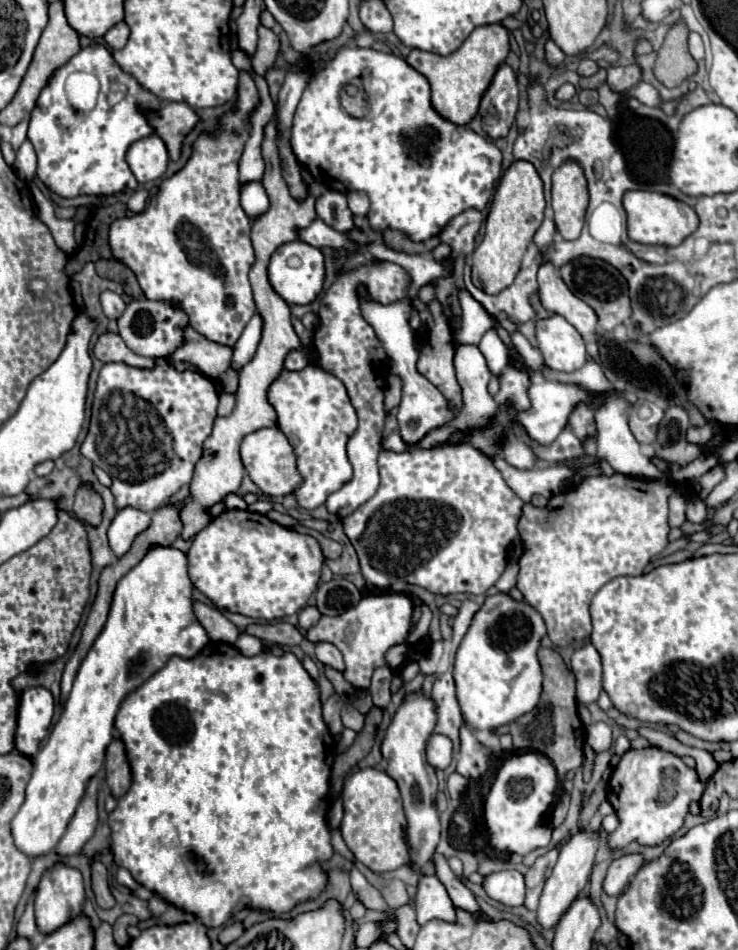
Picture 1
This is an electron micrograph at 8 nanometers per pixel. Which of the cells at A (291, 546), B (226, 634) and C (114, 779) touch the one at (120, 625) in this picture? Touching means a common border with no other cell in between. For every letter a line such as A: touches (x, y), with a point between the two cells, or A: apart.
A: touches (188, 570)
B: touches (200, 622)
C: touches (105, 753)

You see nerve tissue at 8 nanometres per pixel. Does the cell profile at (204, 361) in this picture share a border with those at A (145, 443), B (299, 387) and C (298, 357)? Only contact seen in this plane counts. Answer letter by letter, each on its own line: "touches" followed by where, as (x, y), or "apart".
A: touches (207, 375)
B: apart
C: apart

